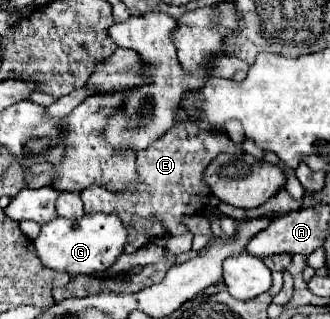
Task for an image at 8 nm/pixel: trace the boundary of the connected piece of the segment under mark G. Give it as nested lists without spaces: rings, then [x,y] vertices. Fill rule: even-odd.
[[[93,213],[93,215],[83,215],[81,219],[55,217],[53,221],[41,227],[41,233],[33,243],[45,267],[55,271],[65,271],[69,275],[79,275],[79,273],[91,275],[95,271],[109,269],[117,261],[117,257],[125,251],[127,241],[129,241],[127,227],[121,223],[117,215]]]

